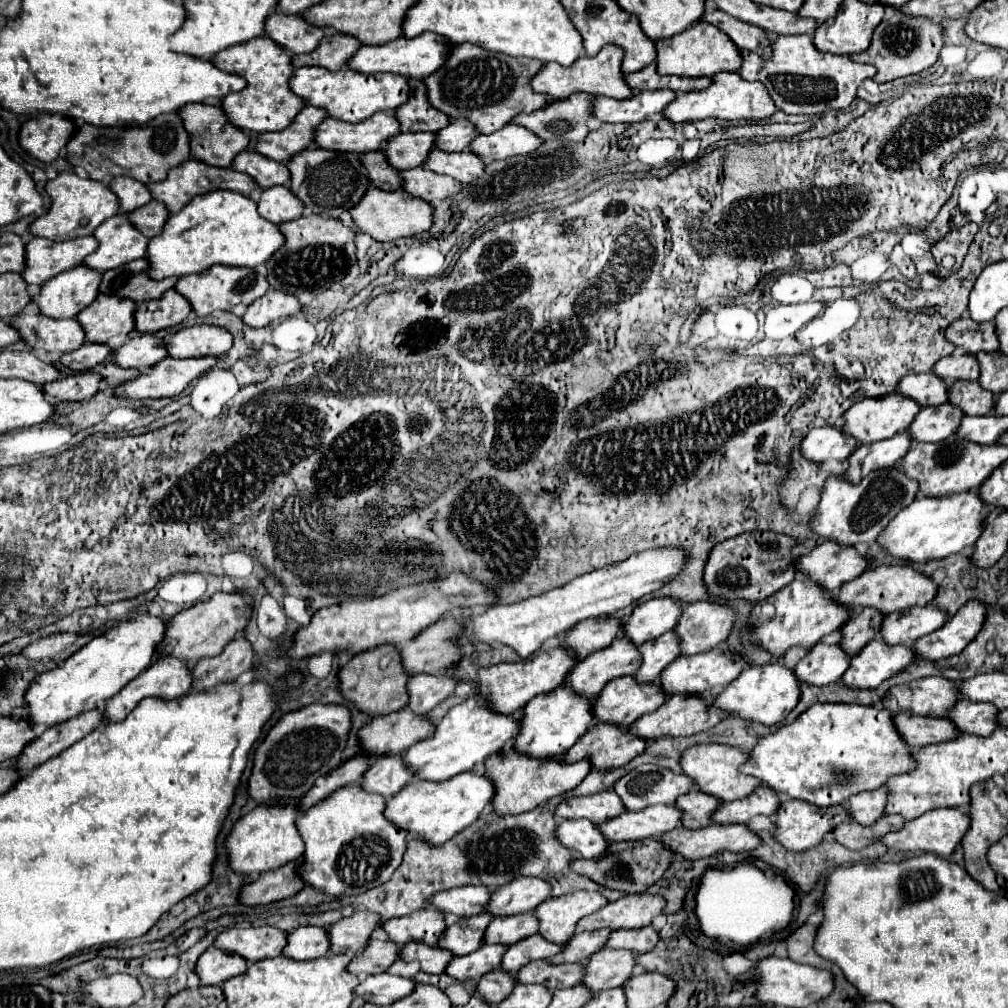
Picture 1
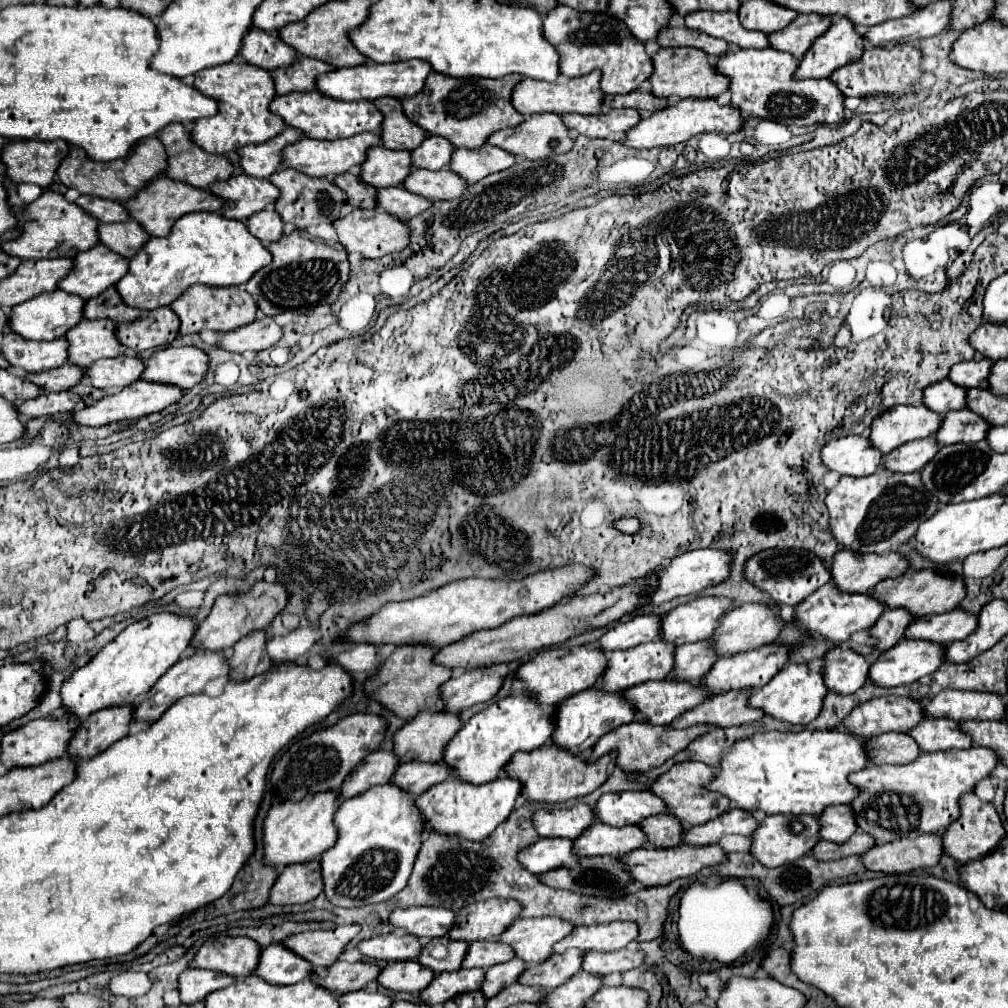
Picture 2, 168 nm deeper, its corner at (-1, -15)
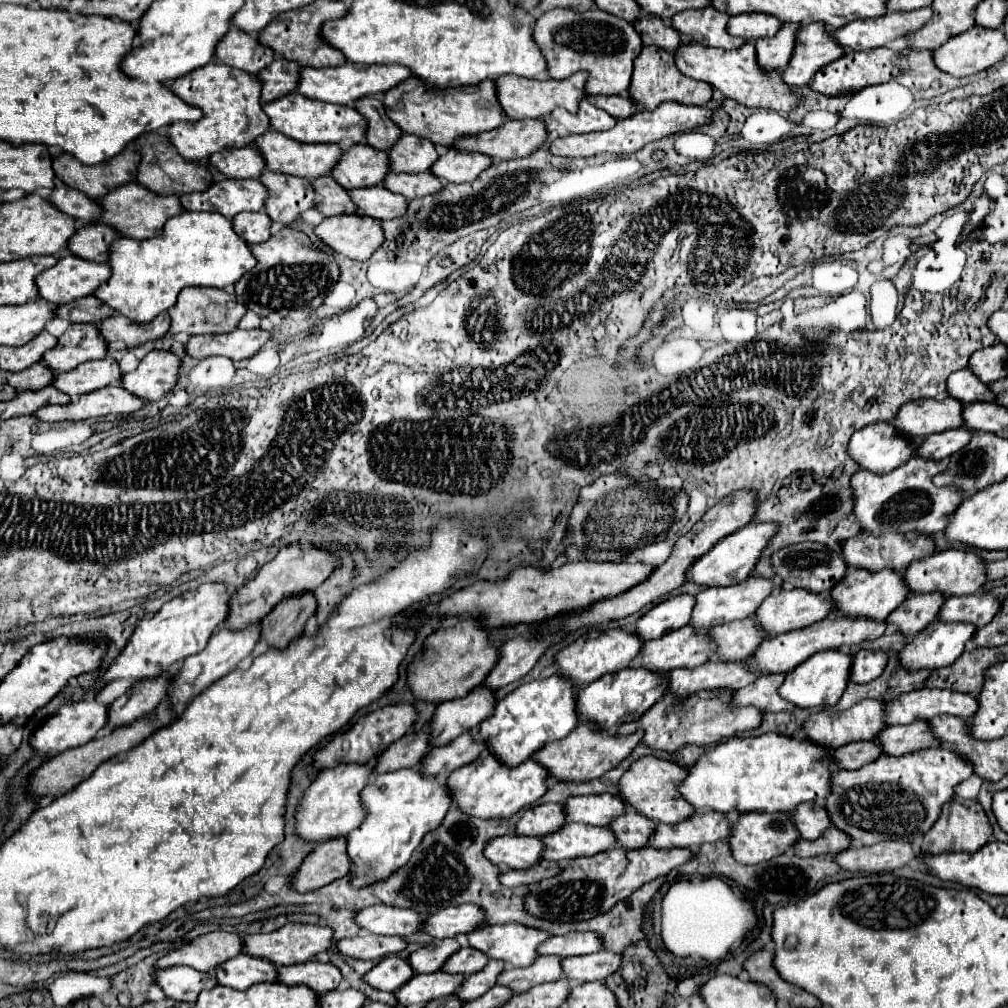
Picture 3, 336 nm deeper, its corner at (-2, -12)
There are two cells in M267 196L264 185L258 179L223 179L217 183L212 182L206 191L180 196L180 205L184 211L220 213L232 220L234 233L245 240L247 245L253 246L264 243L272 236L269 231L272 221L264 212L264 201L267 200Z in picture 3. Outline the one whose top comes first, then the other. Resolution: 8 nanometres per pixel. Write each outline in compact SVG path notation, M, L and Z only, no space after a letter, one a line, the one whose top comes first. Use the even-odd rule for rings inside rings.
M223 179L212 182L206 191L180 196L184 211L220 213L232 220L241 212L264 210L268 193L258 179Z
M264 210L238 213L233 217L232 224L234 233L237 233L249 246L264 243L272 236L269 231L272 221Z

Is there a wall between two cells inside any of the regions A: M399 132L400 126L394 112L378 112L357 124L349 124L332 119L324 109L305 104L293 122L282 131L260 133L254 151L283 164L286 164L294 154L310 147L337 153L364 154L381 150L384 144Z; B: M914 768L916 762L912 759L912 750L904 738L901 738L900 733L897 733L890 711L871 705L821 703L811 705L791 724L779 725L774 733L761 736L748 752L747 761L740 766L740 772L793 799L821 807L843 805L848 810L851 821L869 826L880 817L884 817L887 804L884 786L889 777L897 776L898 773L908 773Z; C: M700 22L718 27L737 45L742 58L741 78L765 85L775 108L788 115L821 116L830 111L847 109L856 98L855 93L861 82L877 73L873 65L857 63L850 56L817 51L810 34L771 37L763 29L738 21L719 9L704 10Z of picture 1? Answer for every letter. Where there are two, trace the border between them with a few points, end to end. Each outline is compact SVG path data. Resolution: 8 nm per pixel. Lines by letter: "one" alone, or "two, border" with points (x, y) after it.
A: two, border (327, 116), (313, 130), (313, 146)
B: two, border (883, 786), (858, 792), (852, 795), (843, 805)
C: two, border (771, 37), (771, 51), (768, 57), (760, 56), (752, 50), (742, 48), (740, 50)

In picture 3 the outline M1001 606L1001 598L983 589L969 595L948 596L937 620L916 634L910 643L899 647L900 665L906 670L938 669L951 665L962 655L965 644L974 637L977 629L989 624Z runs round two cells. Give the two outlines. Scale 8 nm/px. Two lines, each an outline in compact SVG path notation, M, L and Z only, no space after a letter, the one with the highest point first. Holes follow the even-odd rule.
M979 589L969 595L948 596L937 620L962 621L980 628L991 622L1001 606L1002 599L996 594Z
M933 621L921 633L916 634L910 643L899 647L900 665L906 670L938 669L951 665L951 662L955 662L962 655L965 644L974 637L977 629L972 623L962 621Z

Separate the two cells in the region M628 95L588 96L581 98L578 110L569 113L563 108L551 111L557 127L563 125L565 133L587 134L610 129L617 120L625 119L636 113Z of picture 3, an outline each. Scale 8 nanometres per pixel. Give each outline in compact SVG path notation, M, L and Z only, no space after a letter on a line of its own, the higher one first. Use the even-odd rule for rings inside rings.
M628 95L588 96L588 101L595 108L609 113L614 119L621 120L636 113L636 105L632 104Z
M581 98L578 110L569 113L563 108L555 108L551 111L551 117L556 121L557 127L563 125L565 133L587 134L591 132L610 129L617 123L617 119L611 117L601 109L597 109L589 103L588 98Z

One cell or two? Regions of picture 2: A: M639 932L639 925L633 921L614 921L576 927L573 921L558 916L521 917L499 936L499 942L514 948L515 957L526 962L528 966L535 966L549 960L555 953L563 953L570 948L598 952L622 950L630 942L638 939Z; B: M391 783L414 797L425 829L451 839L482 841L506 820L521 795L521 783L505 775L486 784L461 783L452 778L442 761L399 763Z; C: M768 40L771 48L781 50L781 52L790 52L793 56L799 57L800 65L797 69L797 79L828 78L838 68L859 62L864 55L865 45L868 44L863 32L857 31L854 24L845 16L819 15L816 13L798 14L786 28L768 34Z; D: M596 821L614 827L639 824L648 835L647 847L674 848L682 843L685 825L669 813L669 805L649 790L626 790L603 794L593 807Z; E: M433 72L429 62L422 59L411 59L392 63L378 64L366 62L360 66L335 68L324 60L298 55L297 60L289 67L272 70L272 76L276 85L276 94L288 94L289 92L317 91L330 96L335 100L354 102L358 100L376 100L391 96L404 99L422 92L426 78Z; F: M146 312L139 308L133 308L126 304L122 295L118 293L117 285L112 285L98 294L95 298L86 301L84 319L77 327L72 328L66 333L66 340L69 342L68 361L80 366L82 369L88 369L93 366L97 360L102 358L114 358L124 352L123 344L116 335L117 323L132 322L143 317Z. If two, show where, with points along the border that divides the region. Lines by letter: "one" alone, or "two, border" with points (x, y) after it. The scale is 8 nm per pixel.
A: two, border (577, 927), (553, 946), (554, 953)
B: two, border (451, 778), (447, 777), (441, 782), (432, 785), (414, 798)
C: two, border (833, 15), (829, 28), (810, 45), (800, 59)
D: two, border (668, 812), (663, 811), (656, 815), (651, 815), (638, 823)
E: two, border (337, 68), (322, 74), (316, 80), (317, 88)
F: two, border (85, 317), (90, 319), (105, 317), (116, 323)

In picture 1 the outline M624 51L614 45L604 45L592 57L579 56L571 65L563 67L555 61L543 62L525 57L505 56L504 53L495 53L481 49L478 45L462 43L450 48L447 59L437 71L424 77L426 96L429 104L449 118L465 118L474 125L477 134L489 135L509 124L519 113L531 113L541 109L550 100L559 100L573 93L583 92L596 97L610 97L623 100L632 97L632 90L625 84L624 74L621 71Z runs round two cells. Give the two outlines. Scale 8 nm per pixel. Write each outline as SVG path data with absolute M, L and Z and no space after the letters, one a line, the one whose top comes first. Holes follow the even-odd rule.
M462 43L450 48L447 59L437 71L424 77L426 96L429 104L449 118L465 118L474 125L477 134L489 135L509 124L519 113L531 113L548 104L548 96L535 93L531 89L530 81L543 67L543 62L525 57L505 56L504 53L495 53L481 49L478 45Z
M604 45L592 57L579 56L571 65L563 67L555 61L543 64L541 70L531 79L531 89L535 93L548 96L548 100L559 100L573 93L583 92L596 97L610 97L623 100L632 97L632 90L625 84L624 74L621 71L624 51L614 45Z

